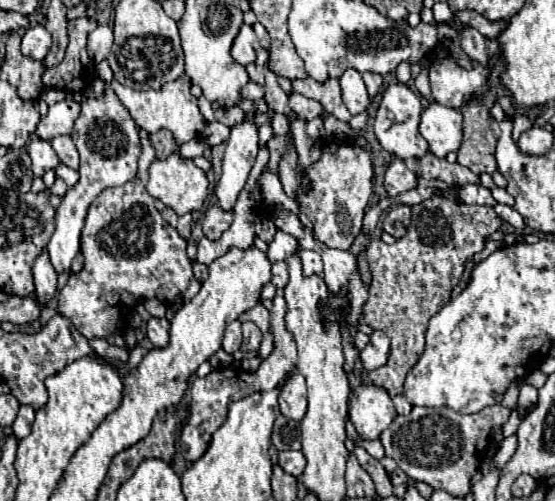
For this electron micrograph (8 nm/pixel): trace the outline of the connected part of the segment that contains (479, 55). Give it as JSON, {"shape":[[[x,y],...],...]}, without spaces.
{"shape":[[[465,28],[465,30],[459,32],[459,38],[461,38],[463,52],[469,58],[473,58],[473,60],[481,62],[483,66],[487,66],[489,56],[485,52],[485,38],[483,38],[483,34],[479,34],[475,28]]]}

